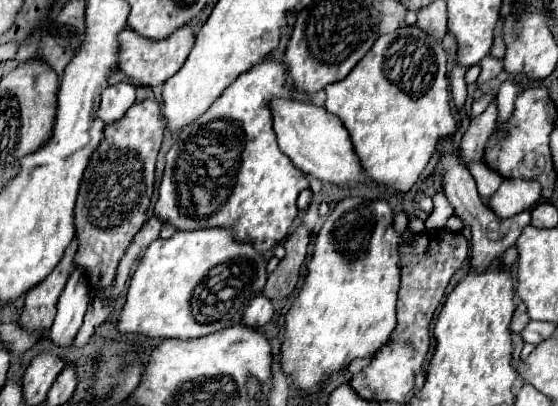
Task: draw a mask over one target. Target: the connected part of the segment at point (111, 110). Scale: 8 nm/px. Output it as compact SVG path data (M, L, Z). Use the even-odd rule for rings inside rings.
M122 81L112 87L106 87L102 91L102 101L96 111L96 117L106 125L114 123L122 119L122 115L134 105L134 101L136 101L136 89L130 87L130 83Z

